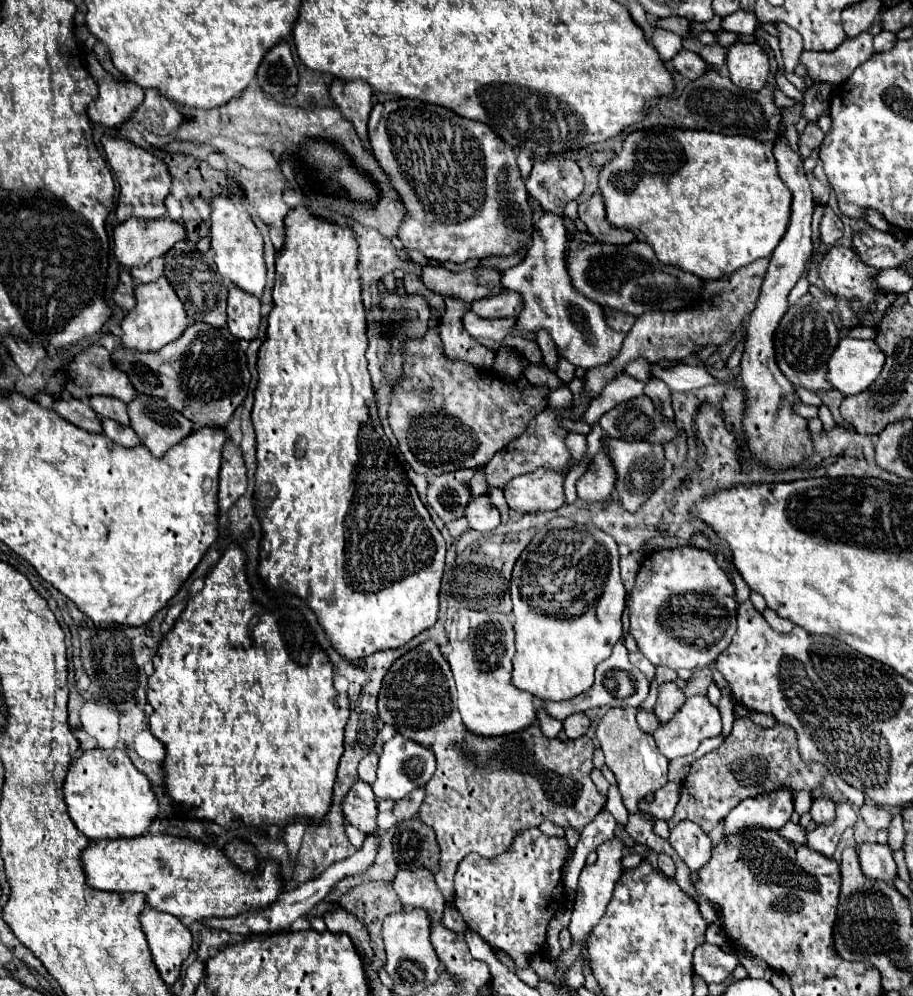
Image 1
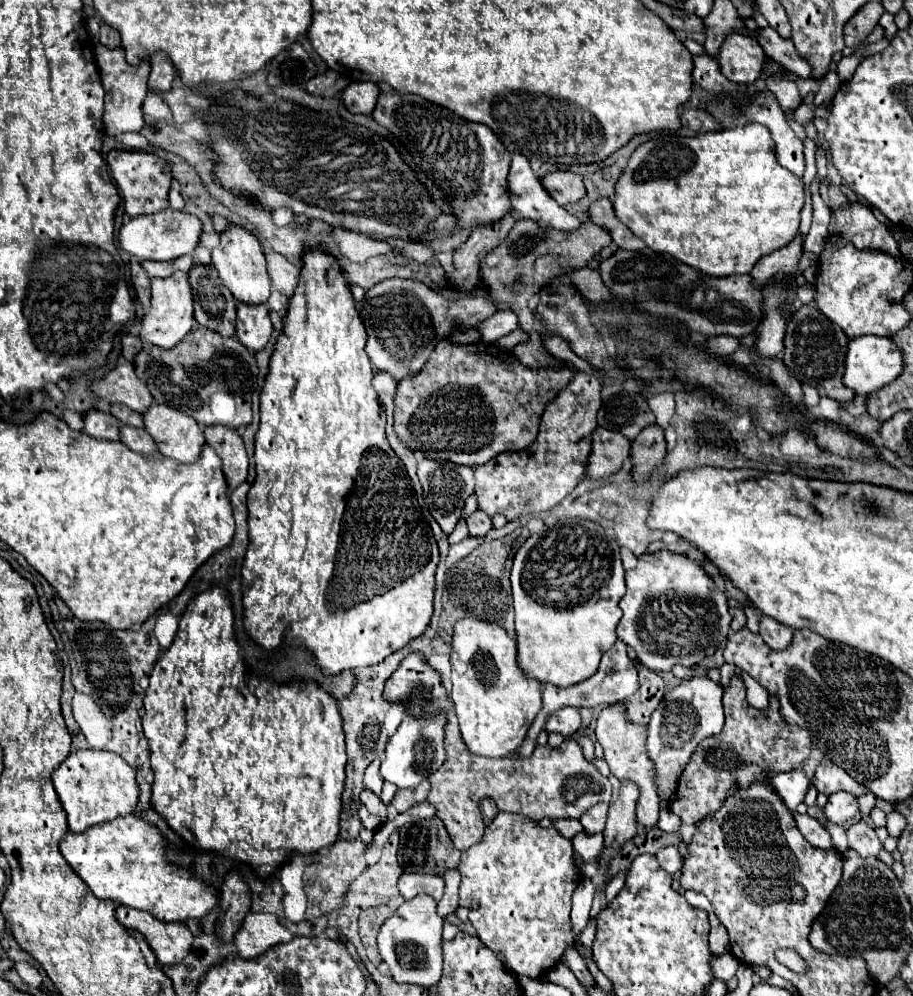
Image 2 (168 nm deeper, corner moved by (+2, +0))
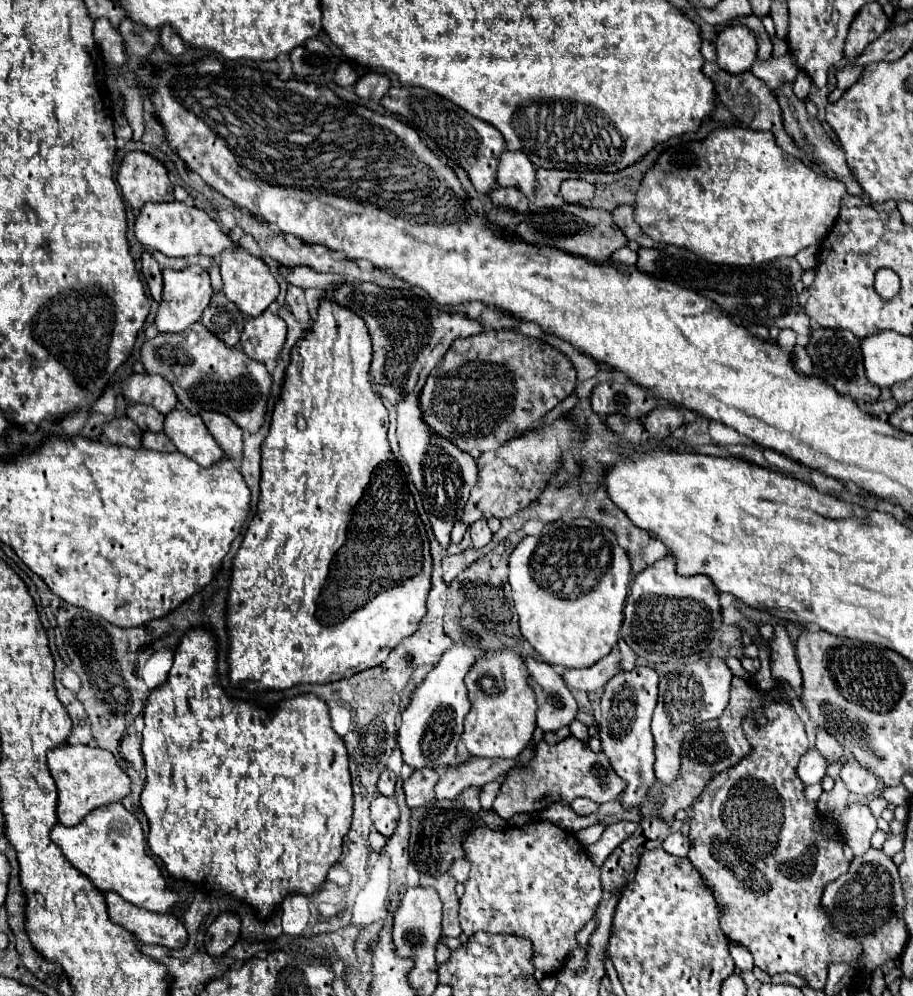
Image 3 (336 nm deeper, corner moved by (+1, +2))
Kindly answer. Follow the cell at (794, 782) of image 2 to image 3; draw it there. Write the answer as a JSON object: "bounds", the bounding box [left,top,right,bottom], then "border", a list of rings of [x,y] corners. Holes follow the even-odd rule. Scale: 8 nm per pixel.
{"bounds":[797,749,827,785],"border":[[[811,749],[807,751],[797,767],[797,775],[801,777],[801,781],[805,785],[813,785],[813,783],[821,783],[821,779],[827,773],[827,759],[823,759],[823,755],[819,755],[819,751]]]}

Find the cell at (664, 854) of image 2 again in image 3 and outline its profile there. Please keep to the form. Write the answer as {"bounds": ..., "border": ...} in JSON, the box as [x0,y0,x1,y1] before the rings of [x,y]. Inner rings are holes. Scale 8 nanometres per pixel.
{"bounds":[663,831,691,857],"border":[[[679,831],[673,833],[673,835],[669,835],[669,837],[663,841],[663,849],[665,849],[667,853],[671,853],[671,855],[677,855],[677,857],[687,857],[689,845],[691,845],[691,843],[689,843],[689,837],[681,835]]]}

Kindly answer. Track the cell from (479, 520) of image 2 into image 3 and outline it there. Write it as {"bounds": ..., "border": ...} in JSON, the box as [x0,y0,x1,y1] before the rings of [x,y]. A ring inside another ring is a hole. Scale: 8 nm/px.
{"bounds":[469,519,493,549],"border":[[[485,519],[473,523],[473,525],[469,527],[469,533],[471,533],[473,549],[481,549],[481,547],[485,547],[485,545],[491,541],[491,537],[493,537],[493,533],[491,533],[491,529],[487,527],[487,521],[485,521]]]}

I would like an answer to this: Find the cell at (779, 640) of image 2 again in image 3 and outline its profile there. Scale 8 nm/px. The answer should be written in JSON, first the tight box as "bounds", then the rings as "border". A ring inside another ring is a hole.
{"bounds":[769,625,803,689],"border":[[[775,625],[775,637],[773,641],[769,641],[769,647],[773,651],[773,663],[771,663],[773,677],[787,679],[795,689],[801,689],[803,679],[799,663],[795,659],[795,647],[791,645],[791,639],[787,637],[787,631],[781,625]]]}

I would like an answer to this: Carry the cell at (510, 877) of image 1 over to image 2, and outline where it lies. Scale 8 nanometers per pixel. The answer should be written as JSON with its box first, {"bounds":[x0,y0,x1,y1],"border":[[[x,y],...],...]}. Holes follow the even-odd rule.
{"bounds":[460,811,580,979],"border":[[[500,811],[486,827],[482,843],[466,849],[460,857],[460,905],[470,909],[468,919],[482,943],[492,951],[500,951],[516,975],[526,975],[530,979],[544,975],[560,961],[566,945],[574,943],[570,925],[570,897],[580,875],[572,865],[572,853],[572,841],[562,837],[554,827],[544,829],[526,817]]]}

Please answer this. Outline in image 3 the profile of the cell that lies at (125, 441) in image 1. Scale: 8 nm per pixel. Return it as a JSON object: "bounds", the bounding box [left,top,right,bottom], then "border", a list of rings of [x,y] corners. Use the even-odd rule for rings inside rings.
{"bounds":[143,433,177,451],"border":[[[143,433],[143,447],[153,451],[177,451],[165,433]]]}

